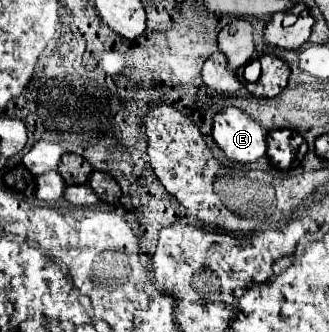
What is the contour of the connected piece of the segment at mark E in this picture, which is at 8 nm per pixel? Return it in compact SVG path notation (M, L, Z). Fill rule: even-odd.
M227 106L213 118L213 138L229 160L249 164L265 156L265 132L245 110Z

